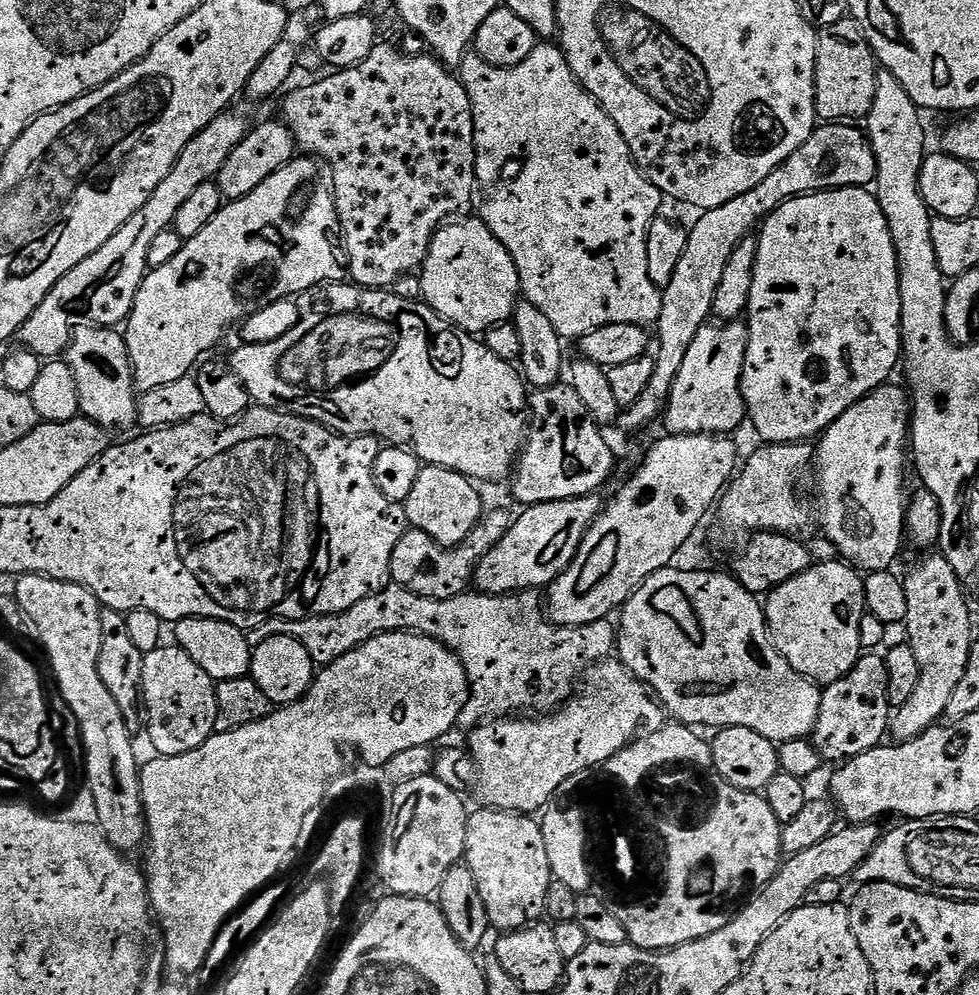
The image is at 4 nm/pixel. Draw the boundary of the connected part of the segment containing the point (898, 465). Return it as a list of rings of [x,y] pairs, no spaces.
[[[892,382],[883,384],[850,406],[842,418],[823,432],[814,448],[814,468],[820,471],[816,476],[816,508],[820,511],[824,536],[841,552],[839,555],[847,563],[864,574],[889,571],[900,547],[906,544],[904,456],[906,460],[914,405],[909,393],[894,385]]]

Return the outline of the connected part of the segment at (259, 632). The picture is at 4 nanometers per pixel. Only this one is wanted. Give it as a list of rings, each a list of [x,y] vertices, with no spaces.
[[[389,583],[387,588],[383,588],[378,594],[370,594],[366,598],[362,598],[362,602],[354,602],[354,606],[350,606],[350,610],[339,612],[339,614],[330,614],[329,616],[307,616],[305,620],[278,620],[270,619],[262,624],[257,624],[254,628],[247,629],[248,645],[253,649],[258,647],[262,642],[266,642],[266,638],[274,638],[275,636],[289,636],[298,642],[302,642],[302,646],[306,646],[306,650],[310,654],[313,665],[323,666],[332,664],[338,658],[342,658],[342,654],[350,654],[350,650],[354,650],[358,646],[362,646],[362,642],[370,642],[372,636],[380,636],[383,632],[419,632],[421,636],[429,636],[440,643],[445,644],[453,654],[462,662],[462,666],[466,670],[468,680],[468,700],[466,706],[462,708],[462,713],[459,714],[457,725],[462,729],[471,730],[479,727],[490,719],[504,718],[515,714],[548,714],[555,711],[557,708],[568,703],[574,692],[574,683],[572,684],[572,675],[583,673],[585,669],[596,663],[597,660],[602,660],[613,655],[614,649],[618,644],[618,632],[614,627],[611,619],[599,620],[598,622],[590,622],[582,626],[574,626],[573,628],[562,628],[558,624],[553,624],[546,619],[546,608],[542,603],[542,596],[539,591],[517,592],[511,596],[482,596],[479,592],[472,590],[462,596],[454,598],[446,598],[445,600],[435,600],[434,598],[426,598],[422,594],[414,594],[410,590],[406,590],[402,586]]]

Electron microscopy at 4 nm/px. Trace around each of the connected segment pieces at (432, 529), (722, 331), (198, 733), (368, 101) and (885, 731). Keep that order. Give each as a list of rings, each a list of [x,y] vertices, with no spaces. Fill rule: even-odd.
[[[435,466],[421,467],[418,482],[414,482],[410,498],[406,498],[403,503],[409,525],[417,532],[430,534],[434,542],[453,548],[475,530],[481,516],[485,515],[486,507],[480,501],[480,492],[476,488],[479,487],[473,481],[454,470]]]
[[[740,320],[708,322],[698,330],[685,362],[674,378],[672,392],[662,413],[662,423],[671,435],[732,434],[740,423],[745,423],[746,409],[740,379],[747,345],[748,326]]]
[[[161,646],[144,654],[142,666],[142,708],[146,713],[146,732],[156,756],[177,756],[198,750],[216,732],[216,684],[178,646]]]
[[[383,42],[377,43],[373,47],[372,52],[366,59],[362,62],[358,62],[352,68],[341,68],[339,70],[333,71],[327,76],[322,82],[314,82],[314,86],[306,86],[306,90],[294,90],[293,92],[288,92],[287,95],[283,97],[284,100],[284,116],[282,116],[283,123],[288,125],[288,129],[292,131],[292,137],[296,139],[297,149],[301,153],[307,154],[309,157],[315,158],[317,161],[323,162],[330,169],[330,179],[332,181],[332,190],[336,193],[336,219],[338,221],[339,231],[342,233],[344,231],[344,248],[342,244],[342,252],[346,257],[346,272],[350,275],[351,283],[362,287],[362,288],[378,288],[381,290],[391,289],[394,282],[398,282],[398,278],[403,276],[411,276],[423,265],[424,259],[428,257],[428,251],[432,245],[432,239],[436,236],[437,230],[439,228],[451,221],[453,218],[459,217],[472,204],[472,195],[475,194],[476,188],[478,189],[478,181],[476,179],[476,147],[474,146],[474,122],[472,121],[472,103],[468,97],[468,91],[464,89],[464,84],[461,82],[459,75],[453,74],[452,76],[447,67],[441,64],[439,60],[436,59],[435,55],[427,54],[428,56],[407,56],[404,52],[399,52],[396,48],[391,48],[388,44],[383,44]]]
[[[880,654],[861,655],[859,662],[850,670],[850,674],[838,678],[838,682],[829,684],[823,689],[818,710],[818,722],[810,737],[812,745],[818,750],[821,761],[847,762],[853,760],[858,754],[866,754],[885,743],[890,732],[890,717],[893,711],[888,693],[888,675],[884,656]]]

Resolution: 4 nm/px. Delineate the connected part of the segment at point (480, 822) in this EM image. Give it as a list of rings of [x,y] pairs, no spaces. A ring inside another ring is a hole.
[[[487,806],[477,809],[468,818],[464,860],[474,874],[474,882],[478,882],[478,894],[482,894],[482,902],[486,902],[488,923],[493,929],[500,928],[501,933],[527,928],[544,916],[546,890],[550,890],[554,879],[550,870],[550,858],[546,858],[546,841],[542,838],[542,830],[539,823],[528,814],[503,812]]]

